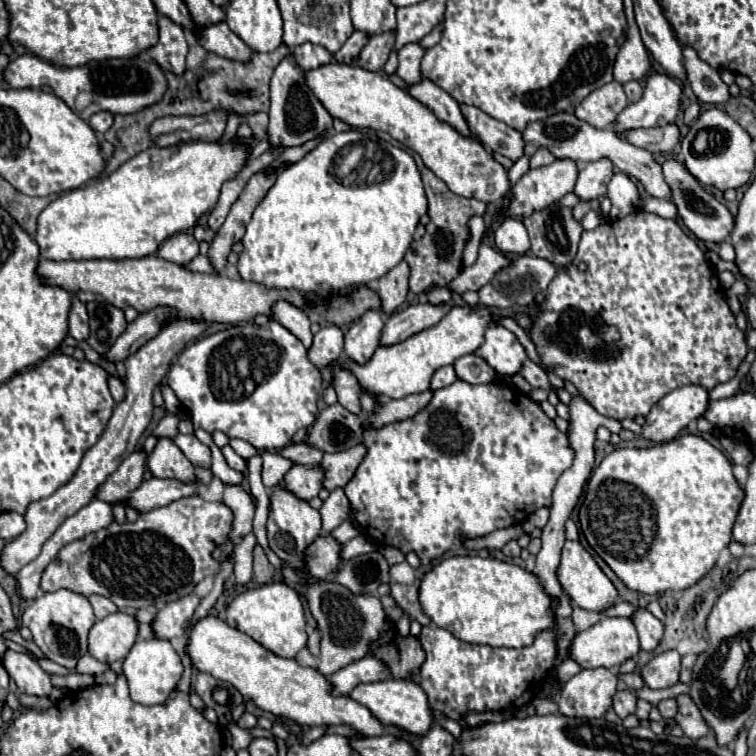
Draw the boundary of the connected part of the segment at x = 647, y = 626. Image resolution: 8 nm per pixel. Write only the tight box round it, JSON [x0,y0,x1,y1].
[632,608,664,652]

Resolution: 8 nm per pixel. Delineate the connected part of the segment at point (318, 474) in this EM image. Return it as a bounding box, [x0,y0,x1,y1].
[282,464,322,500]

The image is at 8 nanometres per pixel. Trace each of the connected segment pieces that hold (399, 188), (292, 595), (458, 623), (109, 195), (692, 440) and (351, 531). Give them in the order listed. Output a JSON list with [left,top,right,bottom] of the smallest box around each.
[[238,130,428,292],[226,582,306,658],[420,556,552,648],[36,136,254,260],[578,434,744,594],[330,520,360,542]]

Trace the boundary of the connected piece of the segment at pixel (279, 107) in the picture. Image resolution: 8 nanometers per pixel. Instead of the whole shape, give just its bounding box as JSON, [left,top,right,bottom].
[270,56,332,146]

